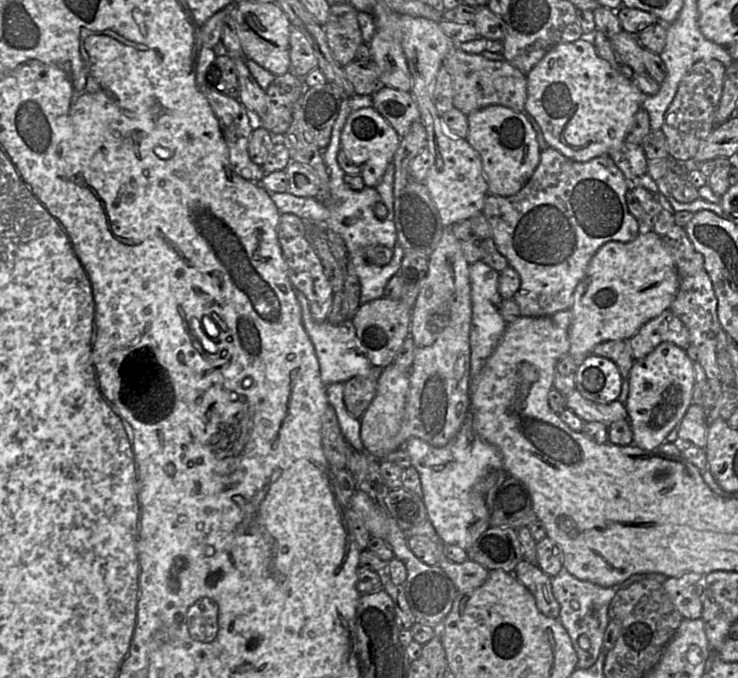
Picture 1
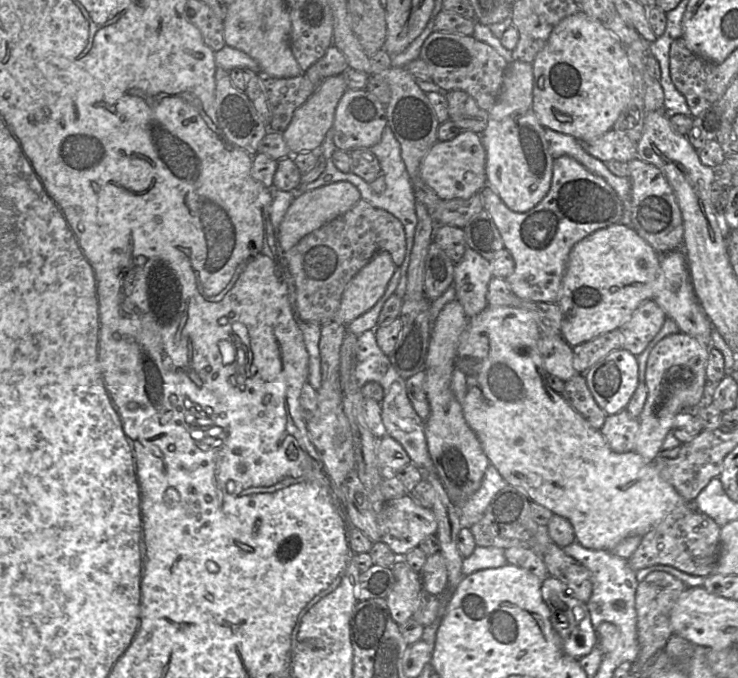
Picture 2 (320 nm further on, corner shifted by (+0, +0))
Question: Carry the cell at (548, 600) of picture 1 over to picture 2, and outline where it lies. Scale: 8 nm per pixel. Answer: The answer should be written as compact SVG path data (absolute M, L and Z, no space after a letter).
M547 576L541 583L543 601L549 608L550 623L562 641L564 652L579 660L598 646L598 635L591 624L586 604L575 598L558 579Z

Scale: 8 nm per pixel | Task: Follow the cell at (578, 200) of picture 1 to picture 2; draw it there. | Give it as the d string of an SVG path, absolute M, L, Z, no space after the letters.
M571 156L554 159L552 183L547 195L533 209L519 213L510 210L497 192L485 185L480 191L483 209L492 217L504 242L515 260L514 272L505 280L520 300L558 303L569 254L576 243L593 232L619 223L624 216L624 204L616 191L603 179Z

